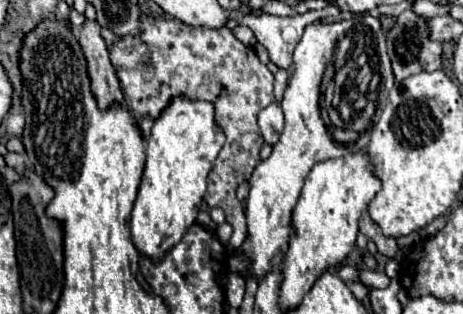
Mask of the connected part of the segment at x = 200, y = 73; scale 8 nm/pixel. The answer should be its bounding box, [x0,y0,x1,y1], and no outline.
[110,16,274,254]

